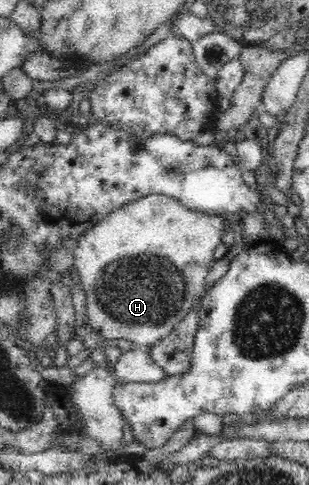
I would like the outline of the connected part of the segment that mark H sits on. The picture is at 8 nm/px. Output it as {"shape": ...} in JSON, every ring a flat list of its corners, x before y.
{"shape":[[154,194,140,198,139,200,127,202,122,208,118,208,110,214,96,220,94,226,88,227,76,240,74,267,78,270,83,290,87,296,85,302,88,322,92,328,102,336,105,340,128,340,136,347,152,346,162,338,170,336,172,330,176,328,181,320,186,318,189,310,194,306,194,303,200,300,206,290,206,277,212,268,212,258,214,258,214,250,222,243,222,236,227,226,225,217,221,215,208,214,206,212,190,210,186,208,180,201,173,197,166,197,162,194]]}

